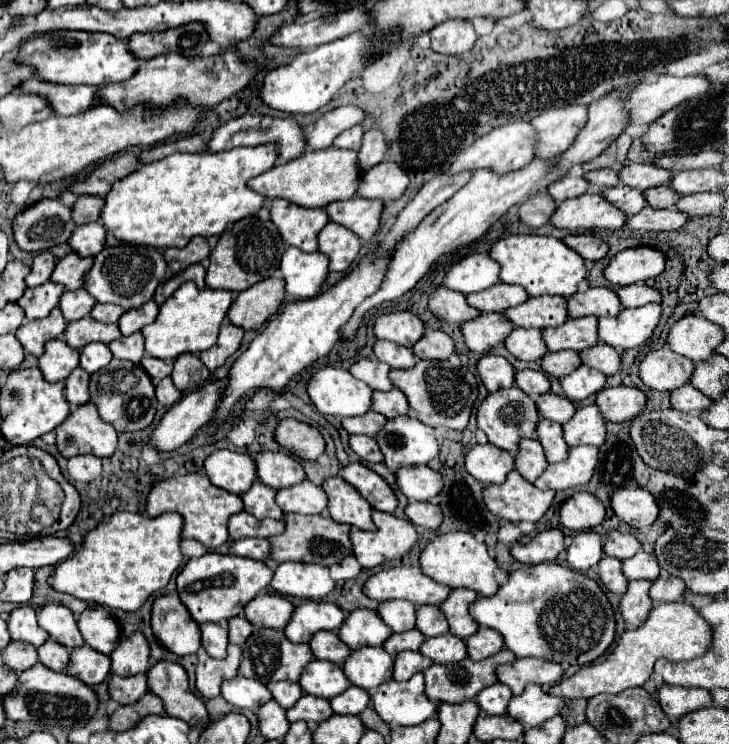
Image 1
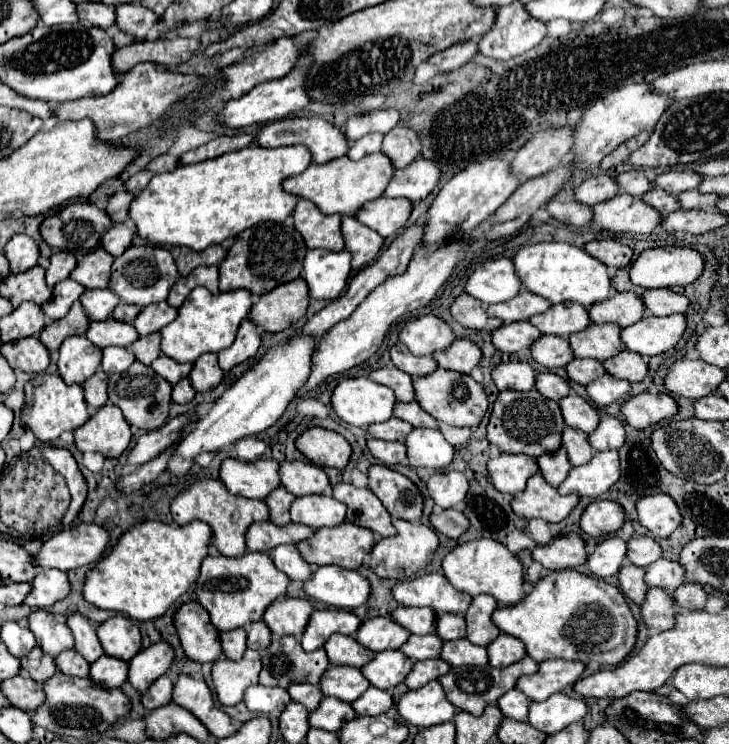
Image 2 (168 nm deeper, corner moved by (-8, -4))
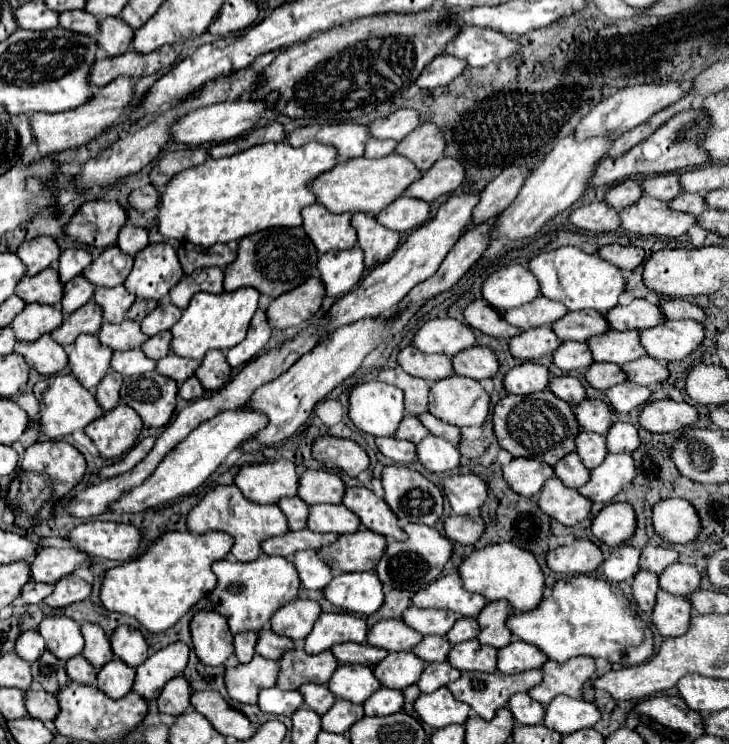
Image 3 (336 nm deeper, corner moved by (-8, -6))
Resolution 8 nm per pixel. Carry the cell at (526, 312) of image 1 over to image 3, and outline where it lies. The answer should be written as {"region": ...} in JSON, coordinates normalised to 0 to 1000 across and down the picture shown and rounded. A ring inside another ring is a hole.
{"region":[[[781,419],[756,441],[770,457],[805,460],[811,452],[824,452],[827,446],[838,444],[838,435],[822,419]]]}

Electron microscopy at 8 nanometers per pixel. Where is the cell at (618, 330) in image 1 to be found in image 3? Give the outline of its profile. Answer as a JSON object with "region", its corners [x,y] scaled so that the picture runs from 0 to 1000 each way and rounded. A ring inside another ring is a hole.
{"region":[[[915,430],[907,438],[888,441],[879,446],[879,462],[885,473],[898,484],[912,484],[912,487],[942,481],[951,470],[959,468],[964,457],[967,457],[967,441],[962,433],[953,433],[953,430]]]}

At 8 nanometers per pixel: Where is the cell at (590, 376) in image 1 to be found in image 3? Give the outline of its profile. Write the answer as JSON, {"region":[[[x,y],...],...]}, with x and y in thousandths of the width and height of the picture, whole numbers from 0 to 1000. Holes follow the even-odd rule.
{"region":[[[857,513],[857,516],[846,516],[846,519],[835,522],[833,535],[846,554],[866,554],[890,540],[893,522],[877,519],[868,513]]]}

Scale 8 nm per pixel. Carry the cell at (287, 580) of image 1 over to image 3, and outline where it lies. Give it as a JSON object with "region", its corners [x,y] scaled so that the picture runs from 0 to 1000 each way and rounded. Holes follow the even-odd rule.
{"region":[[[514,769],[462,772],[443,793],[449,806],[476,823],[512,825],[525,815],[525,788]]]}

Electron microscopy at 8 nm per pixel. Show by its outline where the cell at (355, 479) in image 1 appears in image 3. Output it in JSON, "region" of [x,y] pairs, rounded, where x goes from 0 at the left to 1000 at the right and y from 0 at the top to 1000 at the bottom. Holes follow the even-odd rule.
{"region":[[[545,624],[528,626],[525,656],[528,656],[528,675],[536,680],[536,685],[553,702],[597,707],[597,702],[608,694],[608,664],[605,664],[605,659],[572,632],[564,632],[558,626],[545,626]]]}

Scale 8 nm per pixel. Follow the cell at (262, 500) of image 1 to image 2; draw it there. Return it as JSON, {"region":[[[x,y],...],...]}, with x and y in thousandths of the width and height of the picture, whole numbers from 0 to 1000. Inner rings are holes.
{"region":[[[388,653],[377,656],[366,669],[364,677],[369,680],[369,699],[374,704],[394,704],[396,702],[396,680],[405,672],[405,667],[394,659],[388,659]]]}

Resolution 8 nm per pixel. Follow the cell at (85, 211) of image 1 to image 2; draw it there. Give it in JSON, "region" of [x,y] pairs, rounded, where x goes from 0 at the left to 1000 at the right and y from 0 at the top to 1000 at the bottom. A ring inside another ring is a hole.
{"region":[[[160,258],[150,266],[150,272],[144,274],[144,288],[158,298],[171,298],[174,296],[174,282],[180,269],[185,266],[185,261],[174,261],[174,258]]]}

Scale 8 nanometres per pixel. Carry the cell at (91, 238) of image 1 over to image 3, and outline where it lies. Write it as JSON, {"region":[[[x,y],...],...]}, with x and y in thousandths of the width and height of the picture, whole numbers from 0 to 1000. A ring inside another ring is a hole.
{"region":[[[177,301],[166,306],[163,320],[160,320],[160,331],[169,339],[180,341],[180,344],[185,344],[185,339],[196,336],[202,328],[204,328],[202,309],[199,306],[188,306],[188,304],[177,304]]]}

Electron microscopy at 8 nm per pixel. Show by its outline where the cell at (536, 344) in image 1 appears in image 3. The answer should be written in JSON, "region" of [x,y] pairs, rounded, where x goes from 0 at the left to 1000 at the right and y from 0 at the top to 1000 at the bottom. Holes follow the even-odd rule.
{"region":[[[772,460],[761,476],[759,476],[759,487],[775,497],[805,497],[813,489],[813,478],[811,470],[805,468],[805,462],[797,460]]]}

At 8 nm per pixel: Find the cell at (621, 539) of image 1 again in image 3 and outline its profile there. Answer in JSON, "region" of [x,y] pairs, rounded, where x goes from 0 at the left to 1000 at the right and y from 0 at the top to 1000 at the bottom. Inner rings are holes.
{"region":[[[888,731],[879,739],[879,763],[893,766],[898,772],[907,772],[918,758],[926,758],[929,753],[931,753],[931,745],[920,737],[907,737],[907,734]]]}

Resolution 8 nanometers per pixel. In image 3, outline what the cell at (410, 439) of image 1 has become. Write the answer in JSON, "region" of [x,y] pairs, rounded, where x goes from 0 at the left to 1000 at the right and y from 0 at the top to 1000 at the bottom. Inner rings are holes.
{"region":[[[586,586],[583,591],[578,591],[572,597],[572,610],[575,610],[575,621],[588,634],[597,634],[597,637],[624,632],[632,618],[627,599],[599,586]]]}

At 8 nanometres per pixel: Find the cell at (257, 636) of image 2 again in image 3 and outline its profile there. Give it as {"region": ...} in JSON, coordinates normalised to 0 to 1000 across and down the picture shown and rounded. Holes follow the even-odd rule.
{"region":[[[361,849],[350,868],[353,879],[369,887],[383,887],[383,882],[388,882],[388,876],[396,876],[399,871],[405,871],[405,863],[399,858],[380,855],[377,849]]]}

